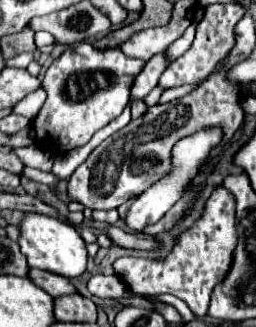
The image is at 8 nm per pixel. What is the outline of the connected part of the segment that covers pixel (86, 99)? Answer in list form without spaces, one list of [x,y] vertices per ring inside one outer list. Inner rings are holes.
[[[76,43],[66,49],[42,79],[48,97],[32,121],[36,145],[50,153],[56,153],[56,141],[58,153],[86,145],[100,127],[116,119],[130,103],[130,87],[142,67],[144,61],[130,59],[120,49],[94,49],[90,43]]]

